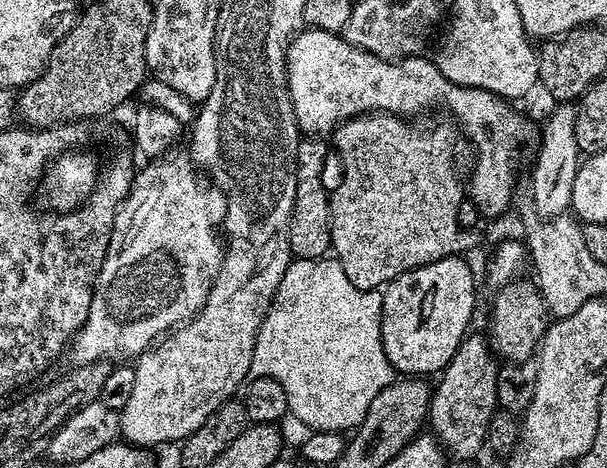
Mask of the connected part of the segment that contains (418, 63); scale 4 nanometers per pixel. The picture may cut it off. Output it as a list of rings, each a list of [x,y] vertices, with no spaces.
[[[312,28],[302,29],[290,41],[287,73],[297,129],[305,136],[324,135],[348,118],[357,118],[360,114],[384,112],[417,116],[445,102],[464,137],[466,134],[477,149],[473,175],[467,178],[468,197],[486,219],[497,218],[508,208],[513,198],[513,181],[517,178],[513,171],[513,165],[517,162],[517,149],[521,142],[528,140],[529,126],[519,111],[509,107],[512,105],[505,98],[491,91],[480,90],[479,87],[449,82],[428,57],[389,61],[353,46],[341,34]]]

